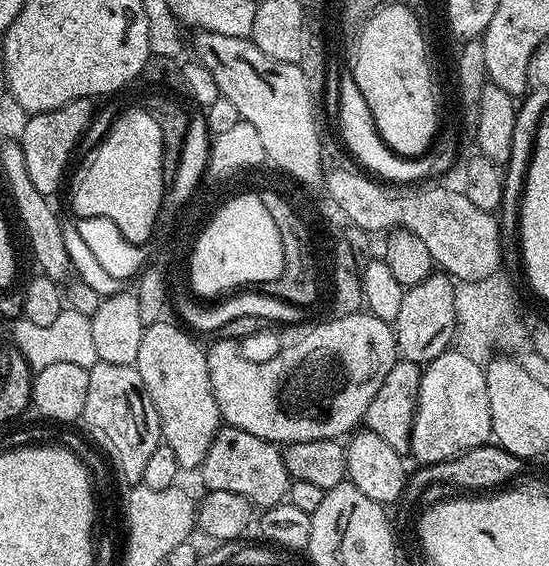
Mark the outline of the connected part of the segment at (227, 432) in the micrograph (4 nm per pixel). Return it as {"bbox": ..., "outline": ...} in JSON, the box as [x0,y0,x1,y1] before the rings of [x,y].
{"bbox":[198,424,290,507],"outline":[[[229,424],[217,431],[198,476],[204,480],[205,490],[234,491],[234,495],[242,495],[256,507],[281,504],[287,498],[290,484],[281,446]]]}

